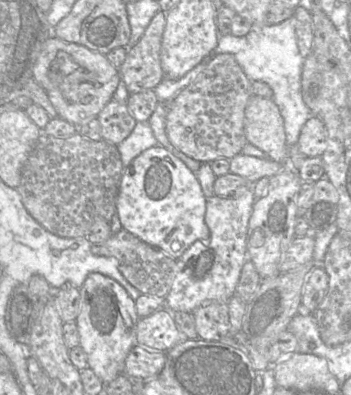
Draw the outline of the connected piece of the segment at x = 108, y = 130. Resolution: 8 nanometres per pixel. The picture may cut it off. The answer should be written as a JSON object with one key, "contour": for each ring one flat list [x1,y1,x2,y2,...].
{"contour":[[111,99,97,116,101,137,114,145,120,144,133,131,137,121,131,115,127,103]]}

